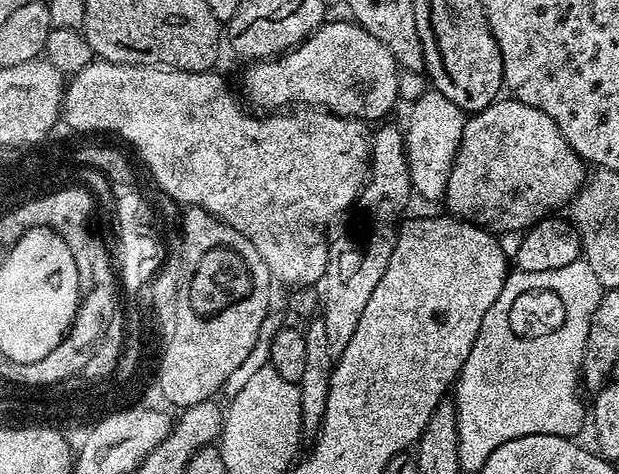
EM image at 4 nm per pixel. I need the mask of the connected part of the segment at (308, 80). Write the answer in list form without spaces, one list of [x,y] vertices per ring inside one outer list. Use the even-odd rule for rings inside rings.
[[[328,20],[288,53],[248,64],[247,74],[243,77],[244,87],[263,105],[287,107],[292,103],[302,103],[307,107],[326,109],[329,113],[336,113],[338,117],[353,117],[364,123],[382,122],[386,118],[383,116],[400,100],[398,93],[400,67],[393,59],[393,55],[389,55],[389,47],[385,47],[385,43],[377,39],[377,35],[369,35],[369,31],[355,24],[354,20],[346,20]]]

